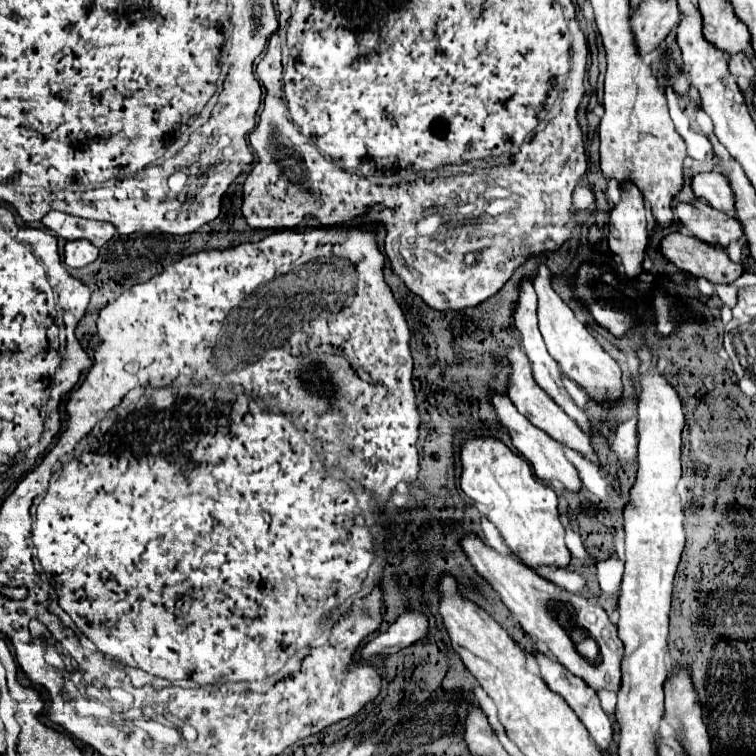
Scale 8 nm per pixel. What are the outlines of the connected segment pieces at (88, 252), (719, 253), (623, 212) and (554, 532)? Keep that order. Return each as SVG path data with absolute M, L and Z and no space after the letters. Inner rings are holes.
M80 239L80 241L68 241L66 243L66 249L64 249L64 263L68 267L86 267L90 265L92 261L96 261L98 257L98 249L86 241L86 239Z
M680 231L664 237L660 249L678 269L690 273L692 277L708 279L714 285L734 283L746 271L744 263L732 261L724 249L688 237Z
M622 185L622 199L620 203L612 209L610 213L610 221L608 221L608 243L610 243L610 251L620 259L622 265L622 273L636 281L644 269L644 253L646 253L646 245L648 245L648 215L646 215L646 207L642 201L640 191L634 185Z
M470 439L462 445L462 467L462 491L476 503L488 507L488 519L522 561L554 567L566 567L570 563L570 551L564 543L564 527L558 515L558 497L534 477L522 457L514 455L498 439Z

